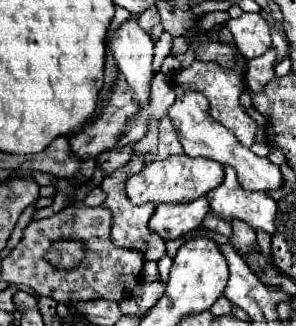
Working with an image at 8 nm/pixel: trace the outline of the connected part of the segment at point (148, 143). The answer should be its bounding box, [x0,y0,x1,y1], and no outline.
[133,119,159,159]

